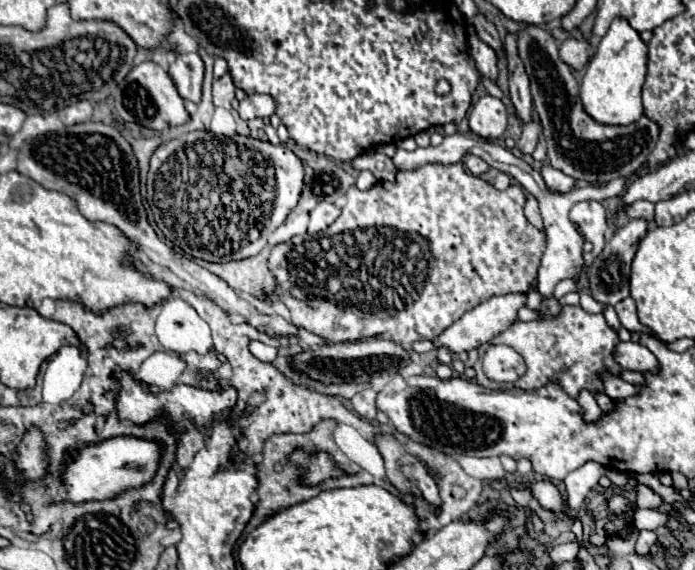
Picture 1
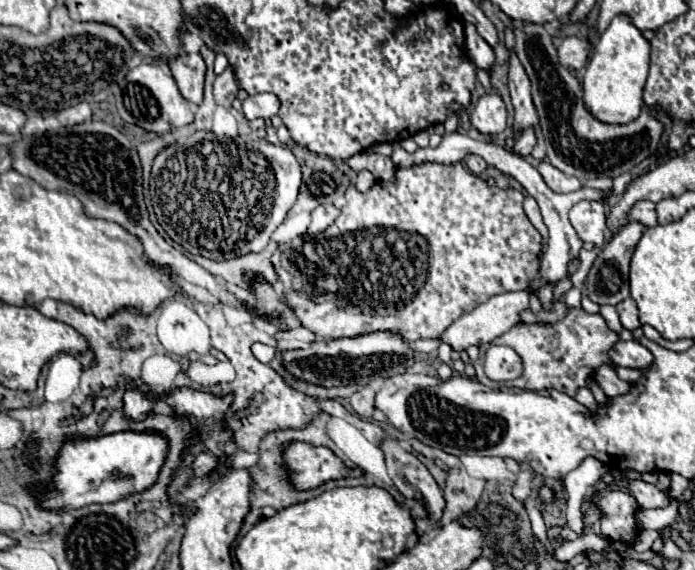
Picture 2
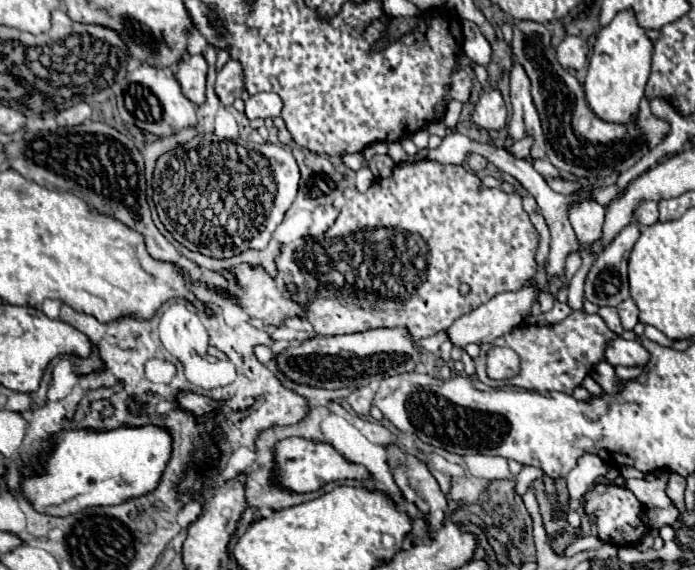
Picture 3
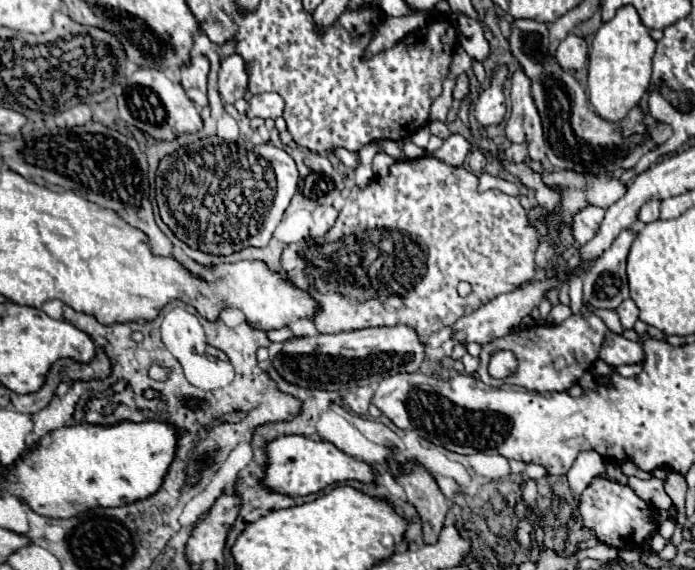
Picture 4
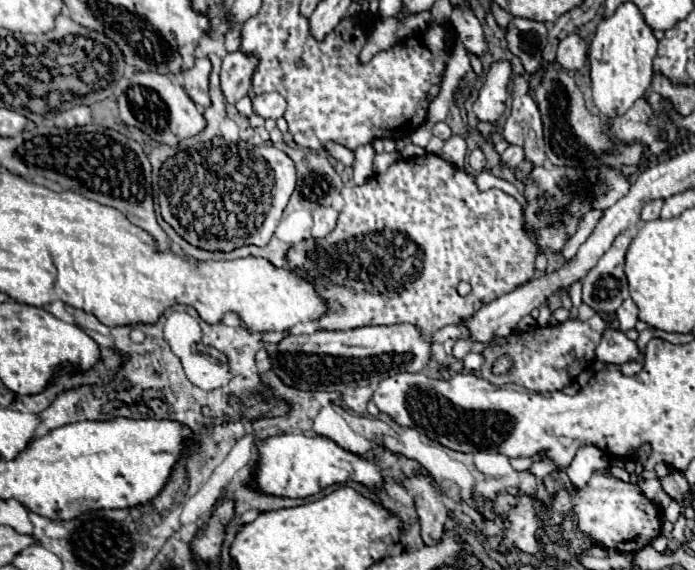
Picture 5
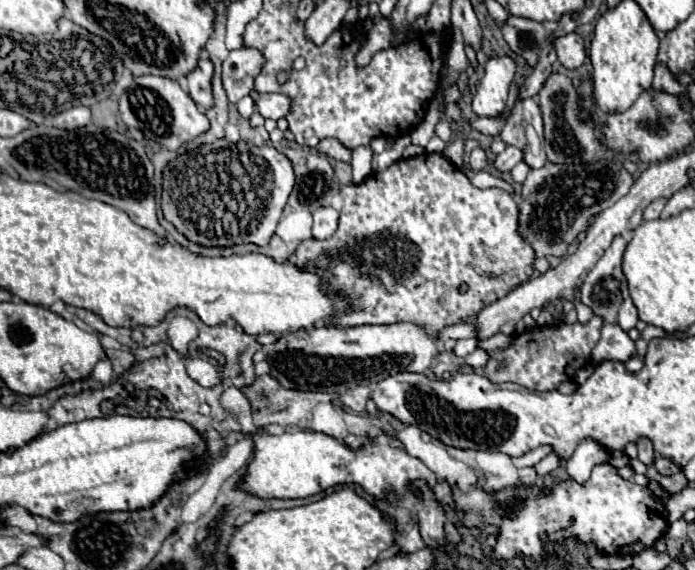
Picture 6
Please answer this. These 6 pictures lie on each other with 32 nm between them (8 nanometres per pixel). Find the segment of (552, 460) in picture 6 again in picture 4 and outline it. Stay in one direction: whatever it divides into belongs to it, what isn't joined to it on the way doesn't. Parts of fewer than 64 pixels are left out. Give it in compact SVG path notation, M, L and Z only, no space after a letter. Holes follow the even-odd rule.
M529 464L524 470L525 471L520 473L520 476L522 476L523 479L541 479L548 475L547 470L543 466L536 464Z

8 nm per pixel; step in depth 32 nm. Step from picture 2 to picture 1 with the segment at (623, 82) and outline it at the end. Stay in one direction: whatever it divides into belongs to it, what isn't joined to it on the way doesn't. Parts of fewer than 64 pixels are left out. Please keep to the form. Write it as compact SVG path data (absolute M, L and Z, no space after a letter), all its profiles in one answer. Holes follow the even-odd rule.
M616 18L612 26L608 28L606 36L600 40L594 58L586 66L586 74L580 86L580 98L584 104L584 110L588 116L592 116L600 124L610 124L610 126L626 126L638 122L642 118L642 84L646 78L646 44L640 40L640 34L630 28L630 24L622 18Z

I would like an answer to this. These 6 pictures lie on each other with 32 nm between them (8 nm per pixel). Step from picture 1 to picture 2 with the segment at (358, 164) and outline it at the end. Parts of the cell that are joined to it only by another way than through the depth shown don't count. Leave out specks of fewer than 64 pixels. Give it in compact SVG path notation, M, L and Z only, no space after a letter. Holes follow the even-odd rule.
M362 152L362 154L356 154L354 158L348 158L346 162L356 172L370 170L376 180L390 180L396 174L396 166L392 164L390 156L382 156L382 154L366 154L366 152Z

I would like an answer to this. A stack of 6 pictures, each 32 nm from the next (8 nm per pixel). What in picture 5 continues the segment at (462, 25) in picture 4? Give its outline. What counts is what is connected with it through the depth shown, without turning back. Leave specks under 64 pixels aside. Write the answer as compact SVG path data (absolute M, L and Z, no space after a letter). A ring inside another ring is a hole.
M454 10L450 16L450 22L456 28L458 38L468 52L472 52L474 56L482 56L486 52L486 40L484 40L482 26L470 10Z

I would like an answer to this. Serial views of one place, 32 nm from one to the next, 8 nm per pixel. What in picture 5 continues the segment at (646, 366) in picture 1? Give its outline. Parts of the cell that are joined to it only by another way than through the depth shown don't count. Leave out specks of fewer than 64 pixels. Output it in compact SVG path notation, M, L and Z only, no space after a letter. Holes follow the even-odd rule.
M606 328L602 342L596 350L596 360L602 360L606 364L626 364L626 362L634 362L640 360L642 352L636 346L636 342L628 340L624 336L624 332Z

